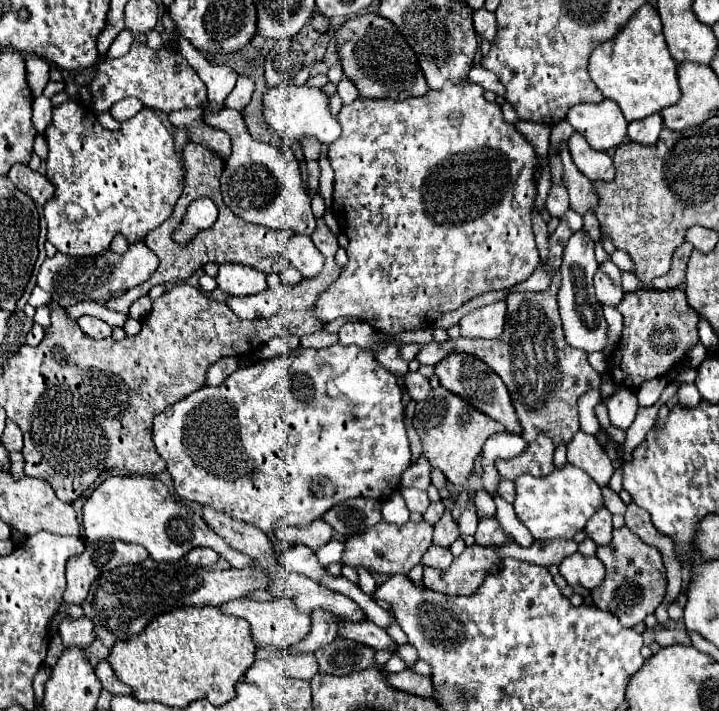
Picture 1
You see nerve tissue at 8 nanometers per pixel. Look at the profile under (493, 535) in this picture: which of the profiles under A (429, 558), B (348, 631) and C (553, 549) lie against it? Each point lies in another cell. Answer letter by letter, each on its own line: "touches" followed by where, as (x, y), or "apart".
A: apart
B: apart
C: touches (503, 544)

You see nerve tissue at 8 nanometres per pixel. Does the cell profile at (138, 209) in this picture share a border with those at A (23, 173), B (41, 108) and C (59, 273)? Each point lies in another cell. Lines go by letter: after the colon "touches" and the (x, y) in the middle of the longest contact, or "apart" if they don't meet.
A: touches (52, 185)
B: touches (50, 122)
C: touches (82, 256)

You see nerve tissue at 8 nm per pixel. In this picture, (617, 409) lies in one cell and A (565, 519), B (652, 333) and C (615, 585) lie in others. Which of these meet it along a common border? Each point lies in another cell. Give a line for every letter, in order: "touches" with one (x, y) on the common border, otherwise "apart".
A: apart
B: touches (627, 387)
C: apart

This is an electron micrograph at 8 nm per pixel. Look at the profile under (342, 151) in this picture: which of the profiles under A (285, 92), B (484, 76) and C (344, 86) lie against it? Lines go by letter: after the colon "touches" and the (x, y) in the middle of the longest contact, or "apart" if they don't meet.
A: touches (341, 131)
B: touches (476, 83)
C: touches (352, 102)

